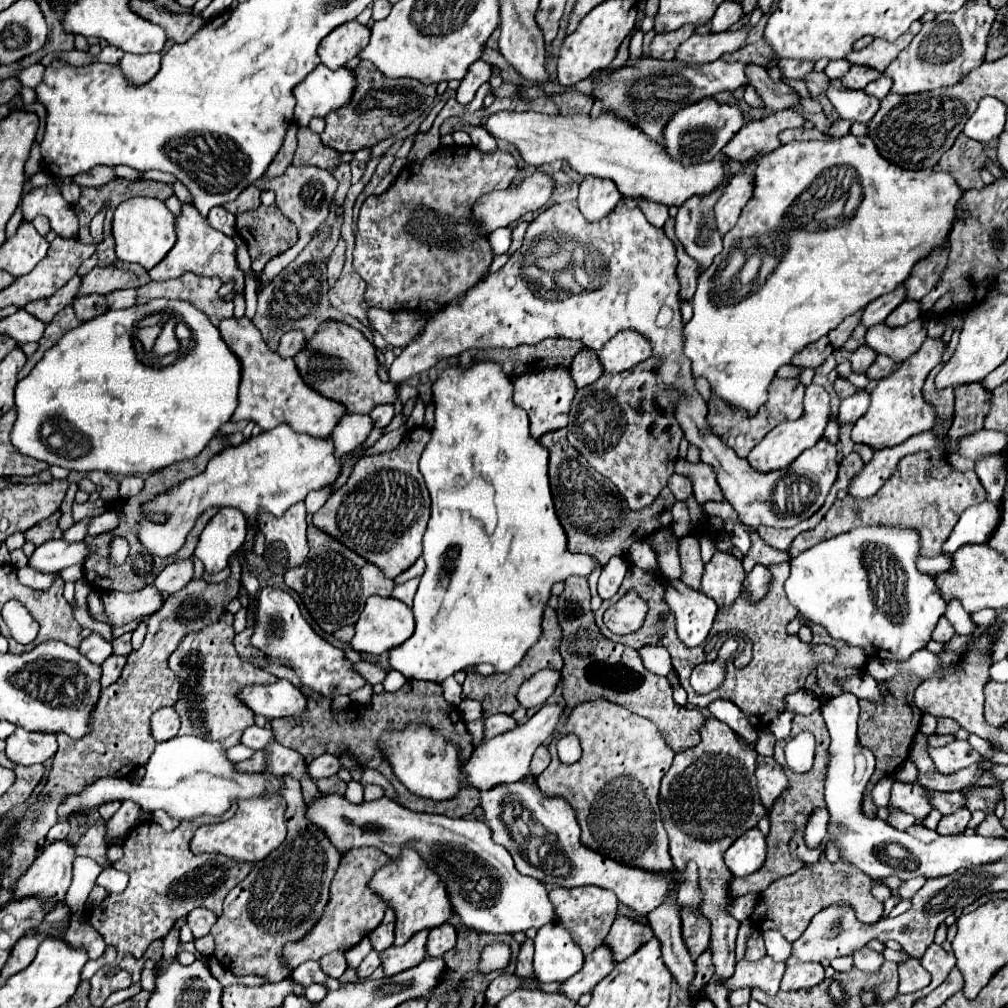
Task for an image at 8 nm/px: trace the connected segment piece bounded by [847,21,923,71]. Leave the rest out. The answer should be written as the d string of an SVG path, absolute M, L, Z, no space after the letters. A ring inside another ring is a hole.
M915 21L897 41L887 41L887 39L875 39L871 45L867 45L865 49L861 51L853 51L847 59L855 65L867 65L867 67L873 67L877 71L885 71L887 65L891 65L891 61L895 59L895 55L899 51L903 51L911 39L919 33L921 29L921 21Z

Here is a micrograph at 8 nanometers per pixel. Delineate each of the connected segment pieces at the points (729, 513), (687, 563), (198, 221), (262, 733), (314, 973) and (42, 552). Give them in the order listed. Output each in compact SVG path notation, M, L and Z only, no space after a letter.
M721 501L721 503L703 503L701 507L703 507L703 511L705 511L707 515L717 515L717 517L721 517L721 519L729 519L729 521L733 521L733 523L741 523L739 517L735 515L733 507L731 507L727 501Z
M683 537L679 539L679 559L681 559L681 579L687 583L695 583L703 575L703 561L699 551L699 541Z
M183 203L181 213L175 217L175 235L177 235L177 241L175 241L173 249L165 255L165 259L161 263L157 263L149 271L153 281L175 279L187 271L193 271L195 275L203 275L203 277L219 277L219 279L223 279L223 283L233 279L235 291L243 289L243 273L239 271L239 267L235 263L233 239L227 237L225 233L213 229L193 203Z
M253 725L245 729L245 733L241 735L241 743L251 749L265 749L267 745L275 743L275 733L271 729L261 729Z
M305 961L303 965L299 965L293 975L291 975L299 985L307 987L311 983L325 983L330 990L338 989L340 986L340 981L338 979L333 979L321 969L319 961Z
M63 539L59 541L45 541L39 545L33 555L29 557L29 567L43 571L43 573L59 573L61 569L83 563L83 559L89 555L89 547L81 543L67 543Z

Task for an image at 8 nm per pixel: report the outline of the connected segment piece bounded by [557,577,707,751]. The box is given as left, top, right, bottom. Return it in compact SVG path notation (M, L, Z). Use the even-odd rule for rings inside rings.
M569 577L565 581L565 591L559 595L559 605L557 605L559 623L561 623L561 629L563 629L563 641L561 641L561 649L559 651L561 651L561 657L565 661L563 671L561 671L563 687L565 687L563 689L565 705L569 709L575 709L579 703L585 703L585 701L591 701L591 699L607 699L607 701L623 705L625 709L629 709L635 715L641 715L641 717L647 717L649 721L653 721L655 727L659 729L659 733L665 737L667 745L673 751L683 751L683 749L699 745L699 741L701 741L699 731L705 725L707 717L701 711L677 705L673 701L673 687L667 681L667 677L655 675L649 669L645 669L639 653L633 647L627 647L627 645L621 645L621 643L613 643L611 639L603 637L599 627L595 625L595 613L591 611L589 601L591 601L591 593L589 593L587 579L585 577Z

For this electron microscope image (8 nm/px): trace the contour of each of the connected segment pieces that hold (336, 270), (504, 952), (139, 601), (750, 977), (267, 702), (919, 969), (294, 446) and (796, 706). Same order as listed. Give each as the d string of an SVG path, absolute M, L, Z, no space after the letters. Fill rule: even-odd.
M339 239L337 247L333 249L329 261L327 261L327 271L329 271L329 285L333 285L337 281L337 277L341 275L341 269L345 265L345 239Z
M505 943L487 945L483 955L481 955L479 971L489 973L489 971L495 971L495 969L503 969L503 967L507 967L509 957L511 957L511 951L509 951L509 947Z
M151 585L133 593L109 591L109 593L103 593L101 599L111 627L121 627L139 617L147 617L163 605L163 597L159 597L159 591L153 589Z
M769 955L759 961L741 959L735 965L735 973L729 979L723 979L721 985L731 991L739 987L759 987L767 995L775 995L779 991L779 983L785 969L785 961L773 961Z
M279 679L269 685L245 687L239 697L257 715L269 719L295 717L307 711L307 697L287 679Z
M909 957L899 965L899 993L913 993L929 985L931 975L927 969L923 969L921 961L915 957Z
M279 425L263 431L257 437L245 439L241 445L227 447L207 463L201 475L195 475L165 493L143 503L141 519L137 523L141 545L161 559L175 555L197 517L211 507L237 507L247 517L249 527L257 529L257 513L267 511L281 517L291 505L303 501L309 491L321 489L337 479L339 461L333 457L331 437L327 441L295 433L289 425ZM153 515L167 517L163 523L153 521Z
M801 689L799 693L787 695L787 701L785 701L785 711L791 711L795 715L811 715L819 707L821 707L819 697L815 697L815 693L805 689Z

